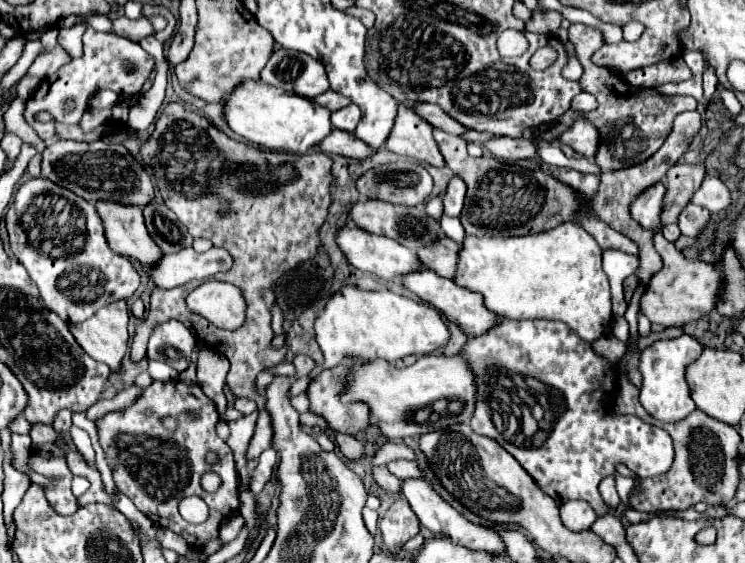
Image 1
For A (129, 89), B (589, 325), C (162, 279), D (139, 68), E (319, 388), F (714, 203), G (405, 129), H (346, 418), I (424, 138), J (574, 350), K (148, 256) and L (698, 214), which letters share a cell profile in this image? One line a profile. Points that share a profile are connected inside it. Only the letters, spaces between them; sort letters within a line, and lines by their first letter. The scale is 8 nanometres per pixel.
A D
B
C
E H
F
G I
J
K
L

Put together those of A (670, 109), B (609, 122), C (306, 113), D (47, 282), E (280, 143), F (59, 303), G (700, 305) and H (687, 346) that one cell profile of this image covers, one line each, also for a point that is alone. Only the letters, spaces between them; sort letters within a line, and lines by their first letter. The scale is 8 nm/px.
A B
C E
D F
G
H

